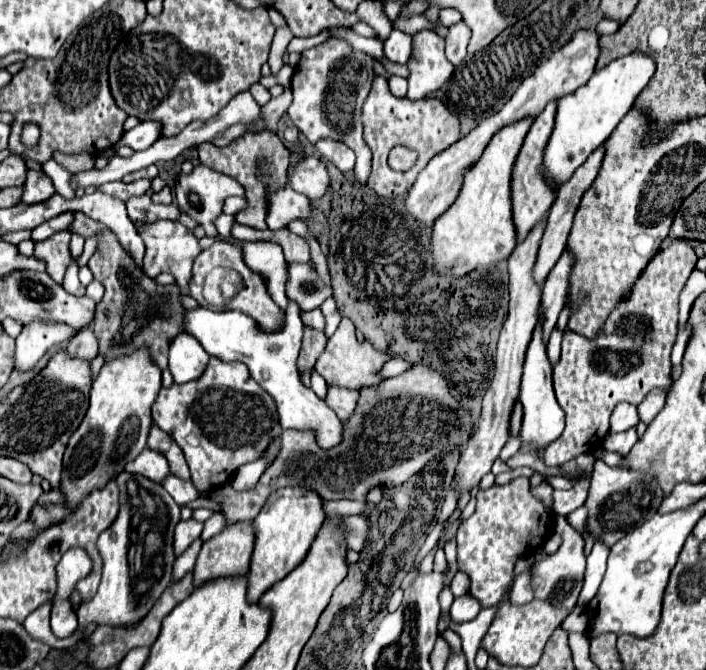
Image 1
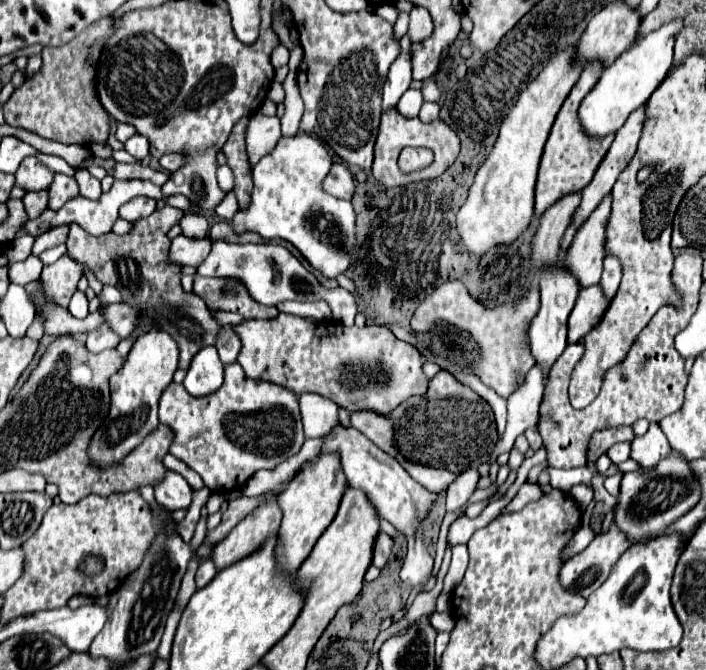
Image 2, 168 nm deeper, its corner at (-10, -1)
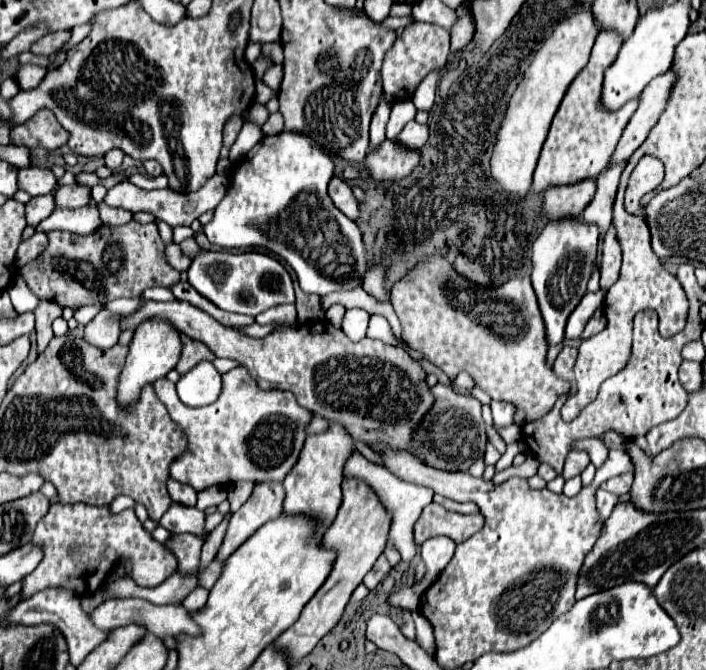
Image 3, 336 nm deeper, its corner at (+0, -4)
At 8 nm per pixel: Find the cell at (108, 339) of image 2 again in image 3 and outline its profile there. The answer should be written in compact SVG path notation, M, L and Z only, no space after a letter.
M100 310L86 326L84 326L84 340L96 348L110 348L118 342L120 328L118 316L110 314L108 310Z

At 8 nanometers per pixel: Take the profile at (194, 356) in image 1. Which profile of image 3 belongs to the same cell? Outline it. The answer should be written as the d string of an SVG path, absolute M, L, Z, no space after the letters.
M202 360L178 380L178 396L186 406L206 406L220 394L220 374L212 362Z

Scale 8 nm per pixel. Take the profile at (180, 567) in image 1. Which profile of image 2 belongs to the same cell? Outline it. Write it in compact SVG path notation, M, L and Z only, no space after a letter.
M204 561L196 573L196 587L198 589L206 587L214 579L214 575L216 575L216 567L212 565L212 561Z

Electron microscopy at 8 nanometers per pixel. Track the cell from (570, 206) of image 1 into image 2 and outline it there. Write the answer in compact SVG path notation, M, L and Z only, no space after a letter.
M642 105L640 109L636 109L636 113L632 113L632 117L628 117L628 121L622 125L622 129L616 131L616 139L614 139L614 143L612 143L608 155L606 155L604 161L600 163L600 169L596 171L594 179L582 189L582 203L580 203L580 207L576 209L576 215L574 215L574 219L572 219L570 227L568 227L568 231L566 231L566 235L564 235L564 239L562 239L562 251L566 251L568 245L572 245L572 237L574 237L574 233L578 231L578 227L584 223L584 219L588 219L588 215L596 209L596 205L602 201L602 197L612 191L612 185L616 183L618 175L628 167L628 161L630 161L630 159L634 157L634 153L636 153L636 145L638 145L638 141L640 141L640 133L642 133L644 121L646 121L646 105Z

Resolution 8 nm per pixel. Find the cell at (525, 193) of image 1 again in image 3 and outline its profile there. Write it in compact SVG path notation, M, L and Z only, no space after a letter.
M600 32L596 38L596 44L592 48L590 62L584 66L584 70L574 78L574 84L570 84L554 120L548 132L548 138L542 146L540 160L534 172L532 190L544 192L554 186L568 186L582 182L586 178L598 178L598 174L606 168L610 154L616 148L618 138L622 136L622 128L634 114L634 108L638 106L636 100L630 104L624 104L618 112L602 112L598 108L598 96L602 90L602 74L604 68L608 68L618 54L618 48L622 46L622 38L616 32Z

